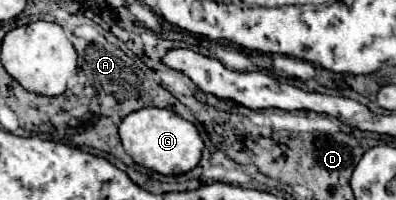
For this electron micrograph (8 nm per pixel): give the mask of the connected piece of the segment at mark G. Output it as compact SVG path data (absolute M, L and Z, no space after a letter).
M147 107L129 113L119 125L119 137L127 155L135 163L153 169L161 175L179 175L191 171L199 163L203 151L203 139L197 127L179 117L177 113L171 113L169 109Z

